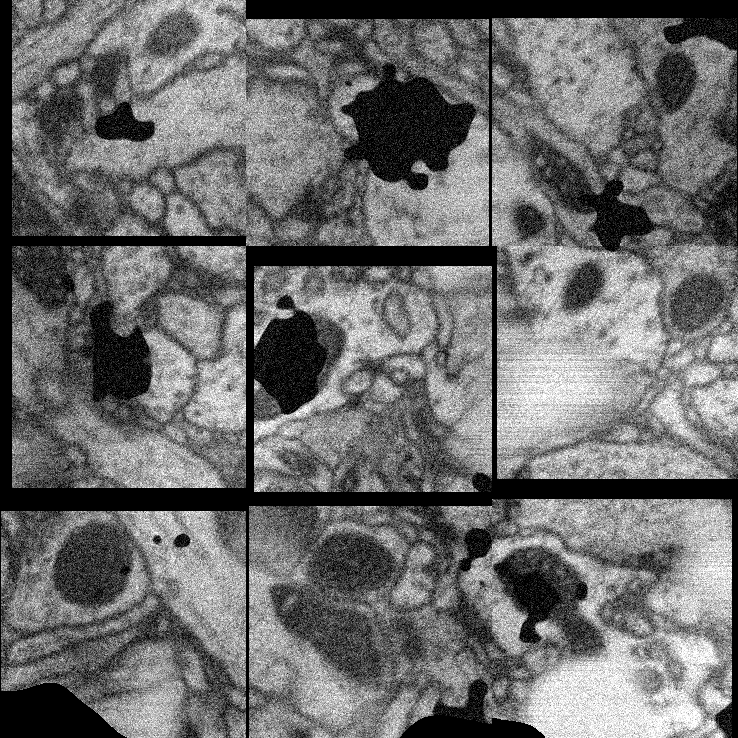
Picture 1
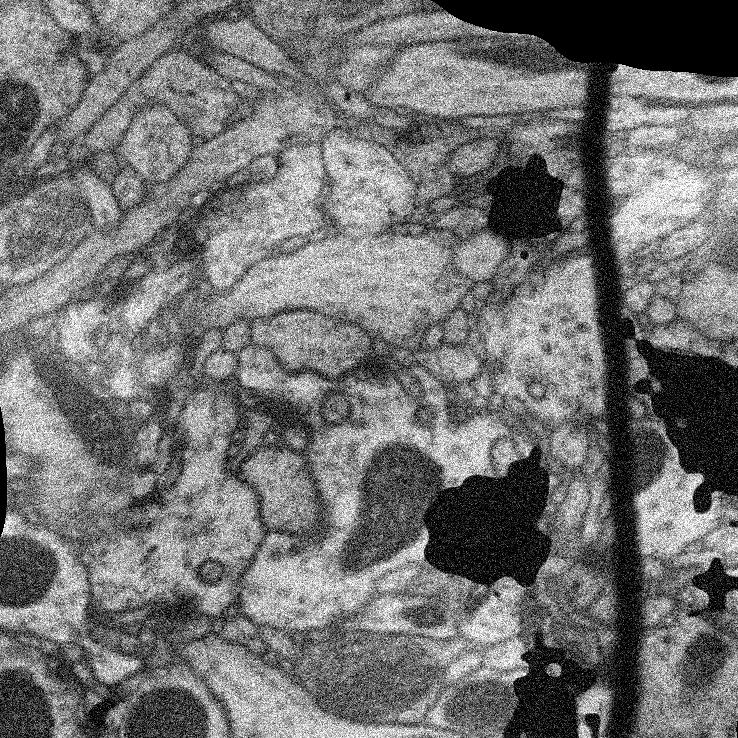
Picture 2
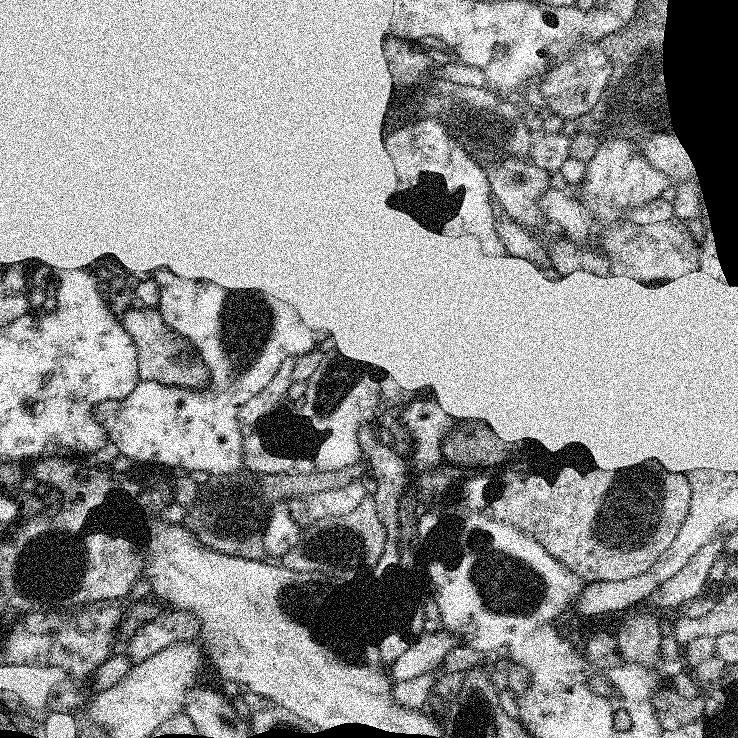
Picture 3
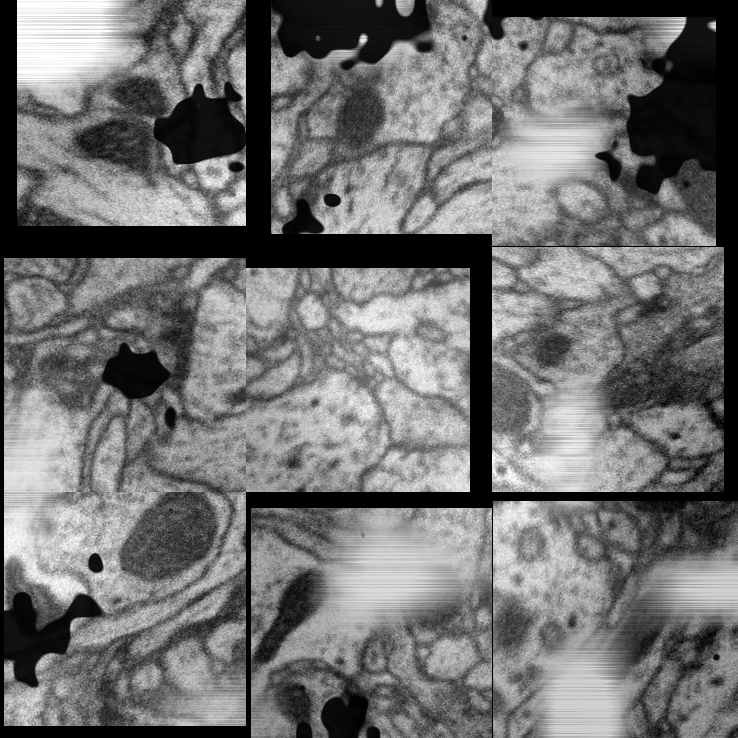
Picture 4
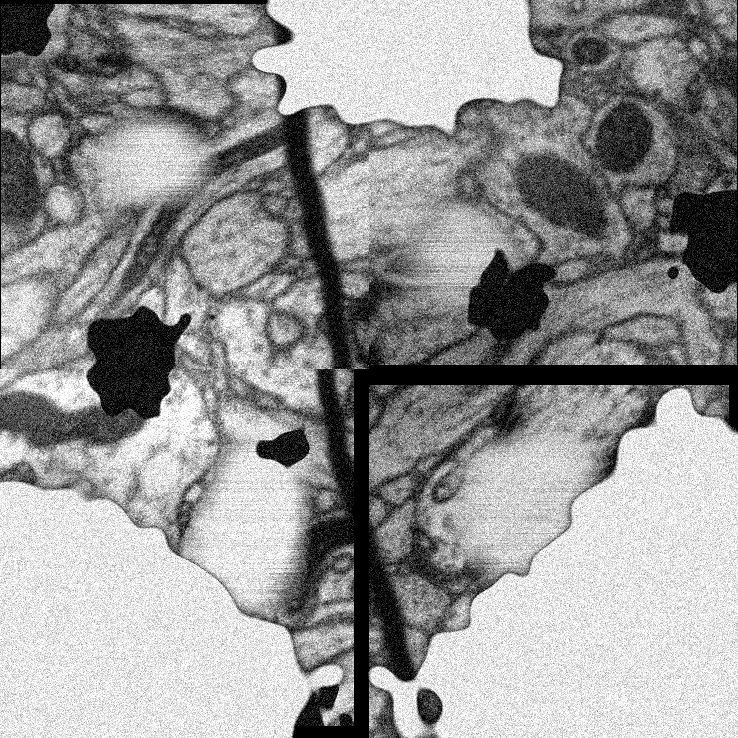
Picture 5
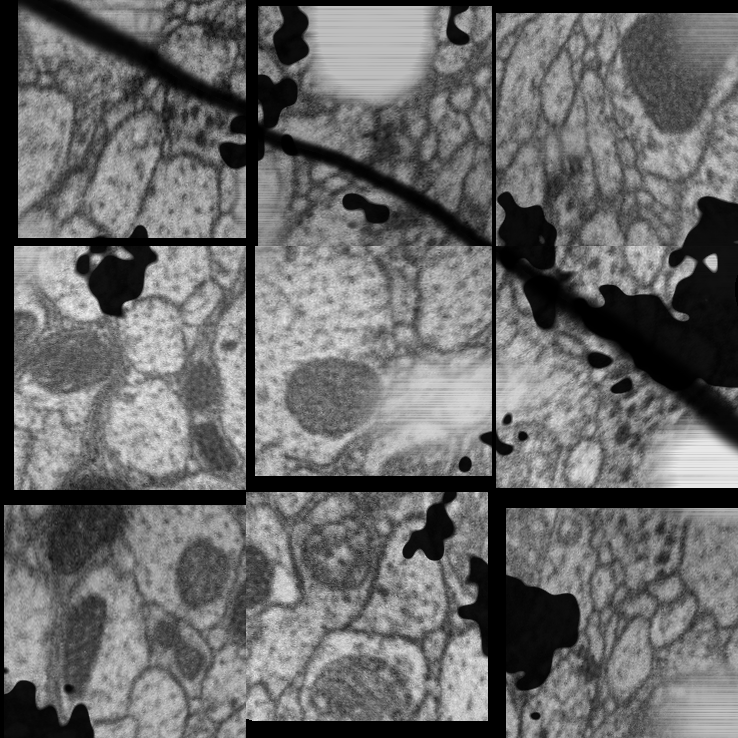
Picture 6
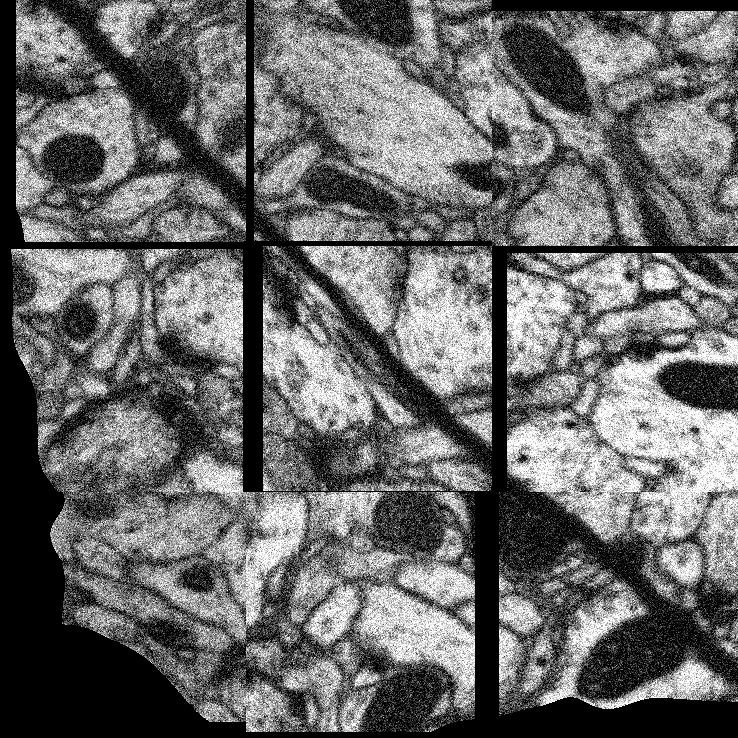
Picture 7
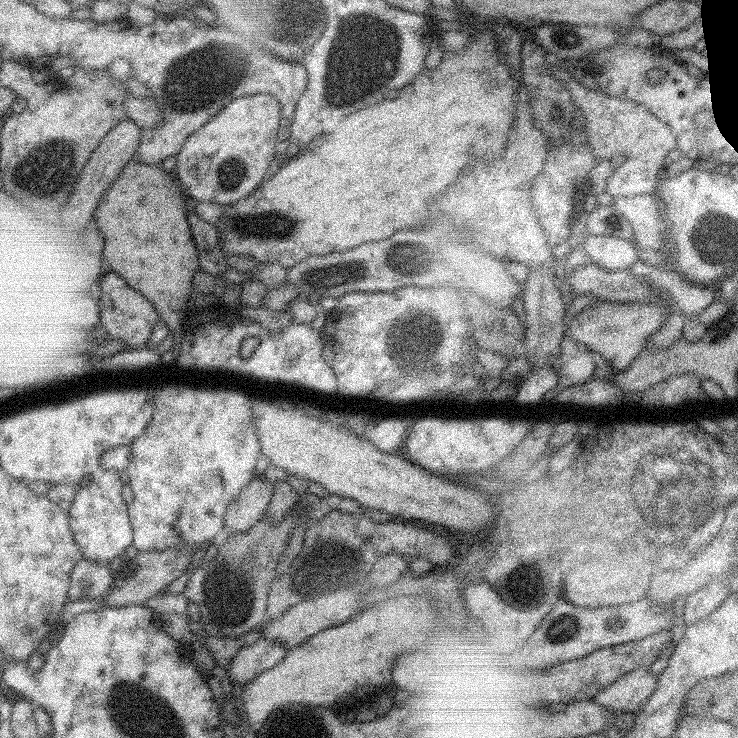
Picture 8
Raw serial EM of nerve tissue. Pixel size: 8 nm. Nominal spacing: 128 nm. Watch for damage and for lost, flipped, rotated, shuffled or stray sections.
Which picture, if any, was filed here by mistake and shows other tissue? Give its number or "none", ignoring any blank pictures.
6

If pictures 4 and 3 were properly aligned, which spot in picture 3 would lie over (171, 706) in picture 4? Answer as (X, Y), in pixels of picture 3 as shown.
(628, 698)

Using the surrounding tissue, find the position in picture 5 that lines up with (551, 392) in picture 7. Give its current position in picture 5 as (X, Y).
(235, 405)

